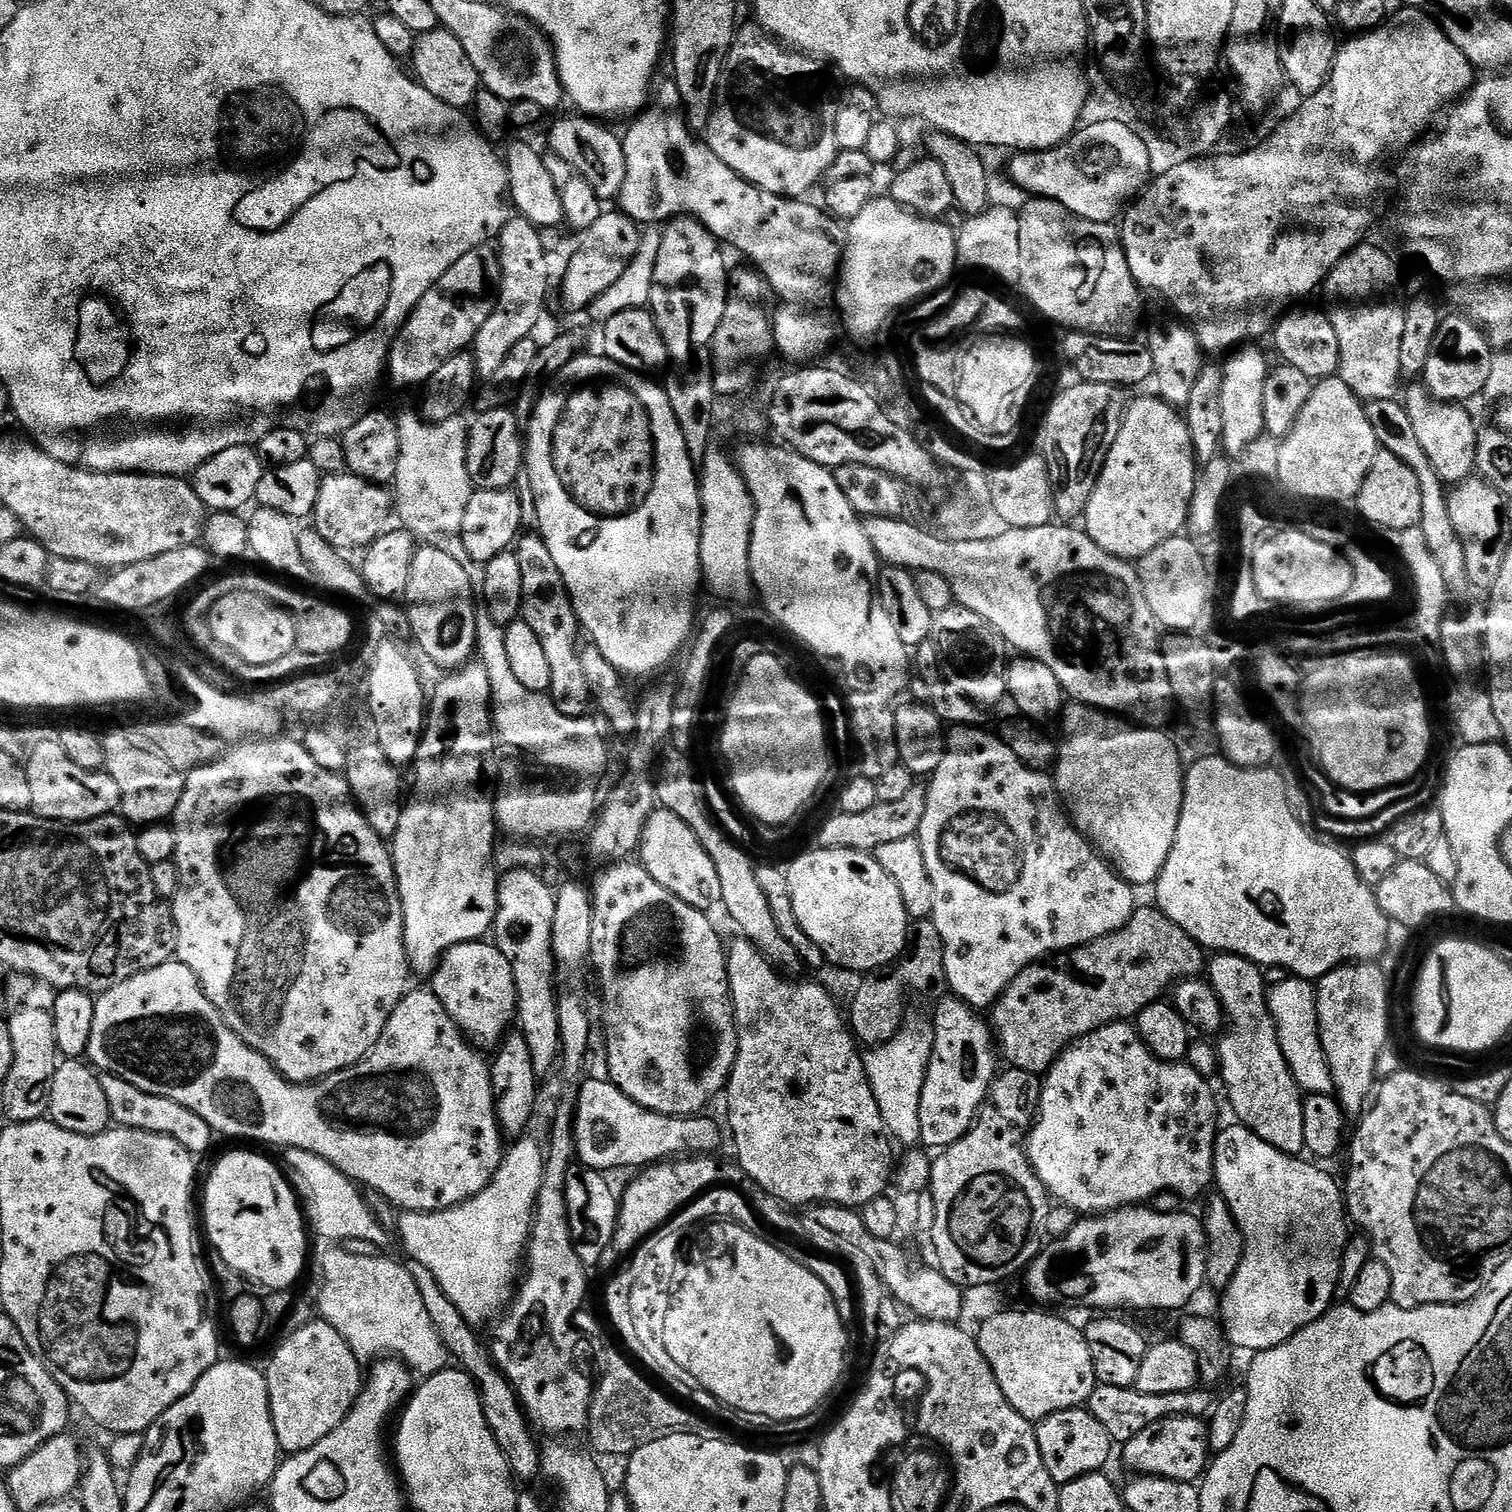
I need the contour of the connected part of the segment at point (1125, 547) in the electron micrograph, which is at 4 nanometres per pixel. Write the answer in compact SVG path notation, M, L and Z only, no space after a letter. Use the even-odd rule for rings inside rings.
M1159 398L1129 403L1112 449L1108 451L1106 462L1096 479L1096 487L1090 494L1090 502L1084 508L1082 524L1085 524L1083 527L1091 540L1112 556L1136 562L1147 552L1153 552L1159 544L1179 537L1190 519L1192 495L1198 479L1196 455L1198 452L1190 442L1188 423L1177 409Z

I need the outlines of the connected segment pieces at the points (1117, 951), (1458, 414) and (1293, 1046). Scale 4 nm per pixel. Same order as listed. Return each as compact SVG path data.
M1137 907L1125 928L1103 936L1093 944L1073 948L1071 952L1051 962L1034 963L1017 974L990 1012L996 1019L994 1040L999 1055L1003 1059L1005 1056L1011 1067L1037 1074L1047 1073L1054 1061L1081 1036L1089 1036L1091 1032L1105 1028L1113 1021L1131 1021L1140 1015L1143 1008L1157 1003L1163 997L1160 995L1164 991L1165 995L1177 982L1199 977L1205 971L1205 949L1186 935L1174 921L1166 918L1159 907L1151 907Z
M1416 382L1413 384L1416 385L1409 390L1408 397L1405 398L1404 404L1402 403L1402 408L1414 426L1414 434L1418 437L1418 446L1422 446L1422 450L1426 450L1426 458L1430 458L1430 466L1434 466L1434 470L1440 475L1445 485L1459 485L1473 475L1476 466L1476 433L1478 424L1475 424L1460 409L1463 407L1453 406L1448 402L1441 402L1424 387L1423 383Z
M1284 978L1281 984L1267 989L1268 1009L1276 1024L1278 1042L1282 1046L1282 1054L1292 1071L1292 1077L1300 1087L1301 1093L1313 1096L1326 1096L1333 1091L1330 1066L1326 1062L1326 1054L1320 1041L1318 1026L1318 1010L1316 1009L1317 985L1310 980Z

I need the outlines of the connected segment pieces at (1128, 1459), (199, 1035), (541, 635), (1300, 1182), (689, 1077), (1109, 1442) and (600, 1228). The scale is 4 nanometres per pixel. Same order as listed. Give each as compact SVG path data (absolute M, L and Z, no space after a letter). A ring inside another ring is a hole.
M1198 1416L1162 1418L1122 1445L1124 1464L1132 1474L1170 1478L1187 1484L1199 1481L1210 1463L1208 1429L1209 1425Z
M169 962L157 968L151 968L126 982L113 984L111 988L101 991L95 997L95 1001L94 1027L90 1029L90 1042L86 1053L93 1069L122 1078L130 1082L130 1086L138 1086L138 1090L146 1094L154 1094L178 1102L178 1106L192 1110L194 1114L198 1114L198 1118L206 1121L212 1127L213 1133L220 1135L221 1132L224 1136L237 1136L240 1140L257 1140L260 1144L273 1144L281 1150L297 1148L306 1150L310 1154L318 1154L326 1158L326 1162L333 1164L351 1181L365 1189L373 1188L371 1190L373 1193L386 1197L393 1206L404 1212L441 1212L474 1198L474 1194L481 1192L494 1178L498 1166L504 1160L506 1140L496 1120L496 1103L492 1093L492 1070L489 1061L487 1059L484 1061L479 1056L481 1053L473 1047L469 1037L461 1028L452 1021L450 1014L446 1014L442 1002L430 990L424 990L424 992L412 990L405 995L400 1005L390 1014L378 1042L368 1051L364 1059L352 1065L351 1068L344 1068L332 1076L325 1076L323 1080L311 1084L294 1084L287 1080L265 1056L255 1052L246 1042L242 1042L242 1038L238 1038L238 1034L234 1034L234 1030L226 1026L226 1022L220 1017L219 1010L210 1002L210 998L206 998L198 978L185 964Z
M524 534L519 537L518 543L514 548L514 555L518 558L518 566L522 570L522 620L538 634L538 642L542 642L542 650L546 650L546 658L550 662L552 671L552 687L550 689L551 699L557 710L565 718L576 716L587 704L590 704L590 695L586 682L586 677L582 670L580 661L581 645L579 642L582 637L582 625L580 619L576 617L576 611L572 608L572 598L568 594L568 588L564 584L562 574L558 566L554 566L554 558L550 558L550 550L546 550L546 542L539 534Z
M1232 1122L1229 1128L1221 1127L1217 1131L1214 1148L1214 1170L1216 1171L1215 1187L1218 1189L1219 1195L1223 1196L1225 1202L1230 1206L1230 1210L1244 1235L1244 1257L1238 1266L1238 1274L1234 1274L1234 1278L1228 1283L1228 1287L1223 1289L1221 1296L1224 1297L1220 1300L1218 1319L1223 1324L1224 1336L1233 1349L1245 1348L1248 1354L1265 1352L1274 1346L1282 1346L1295 1332L1310 1326L1310 1322L1314 1322L1323 1312L1333 1307L1334 1301L1337 1299L1336 1287L1340 1277L1340 1263L1342 1262L1344 1245L1350 1239L1350 1231L1348 1232L1350 1224L1346 1219L1344 1194L1338 1180L1335 1180L1330 1173L1323 1172L1322 1169L1315 1168L1312 1164L1307 1164L1304 1158L1287 1156L1284 1152L1267 1144L1262 1138L1258 1138L1258 1134L1254 1134L1239 1122Z
M678 903L676 911L678 920L684 920L684 932L692 932L692 936L680 936L684 940L684 948L696 956L704 956L704 936L696 936L696 928L712 928L708 931L708 964L616 964L615 960L600 960L595 968L594 976L600 979L600 996L604 999L604 1024L608 1027L608 1073L607 1079L615 1084L622 1094L626 1094L638 1106L647 1112L657 1112L663 1116L694 1116L705 1111L704 1108L716 1095L723 1093L728 1086L728 1079L732 1076L732 1067L738 1054L740 1036L736 1032L736 1019L732 1009L732 996L728 993L728 957L725 945L720 945L720 932L714 927L713 921L705 913L691 908L689 904Z
M1087 1407L1050 1414L1035 1425L1035 1430L1042 1462L1050 1473L1050 1478L1054 1478L1058 1486L1074 1482L1091 1472L1101 1471L1105 1467L1103 1464L1112 1456L1114 1442L1110 1434L1106 1434L1102 1422L1098 1422L1098 1418L1094 1418L1094 1414L1089 1412Z
M573 1166L566 1174L566 1214L570 1222L570 1234L574 1242L574 1250L578 1258L585 1266L599 1265L602 1254L612 1245L612 1239L616 1233L616 1225L620 1222L620 1205L618 1203L617 1193L612 1193L612 1188L608 1185L609 1177L603 1172L595 1172L592 1168L583 1166Z

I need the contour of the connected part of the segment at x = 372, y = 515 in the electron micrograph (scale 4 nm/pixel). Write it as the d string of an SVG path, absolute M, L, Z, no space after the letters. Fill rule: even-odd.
M325 476L320 482L315 520L314 531L322 534L336 552L341 552L345 558L351 557L351 552L364 554L393 527L394 496L387 487L371 484L360 476Z

